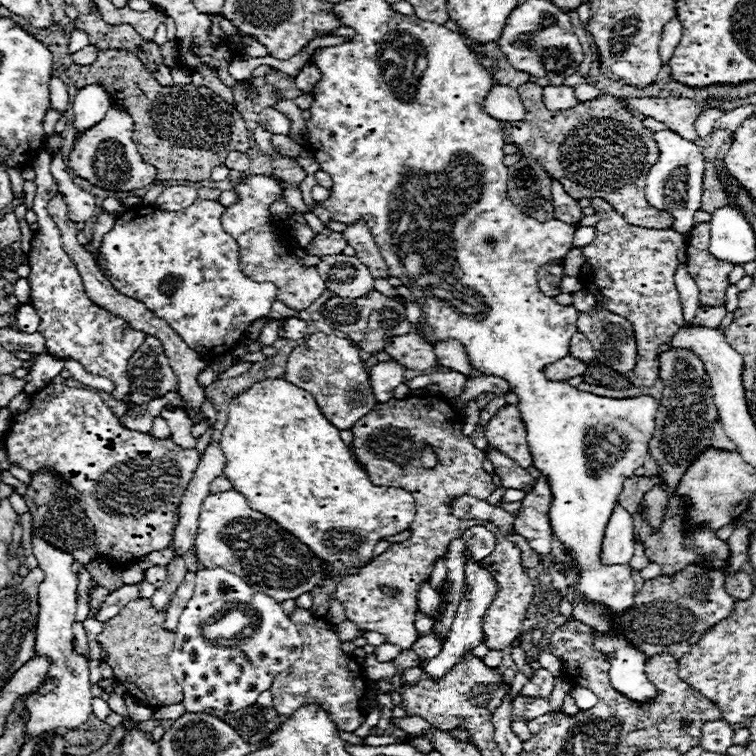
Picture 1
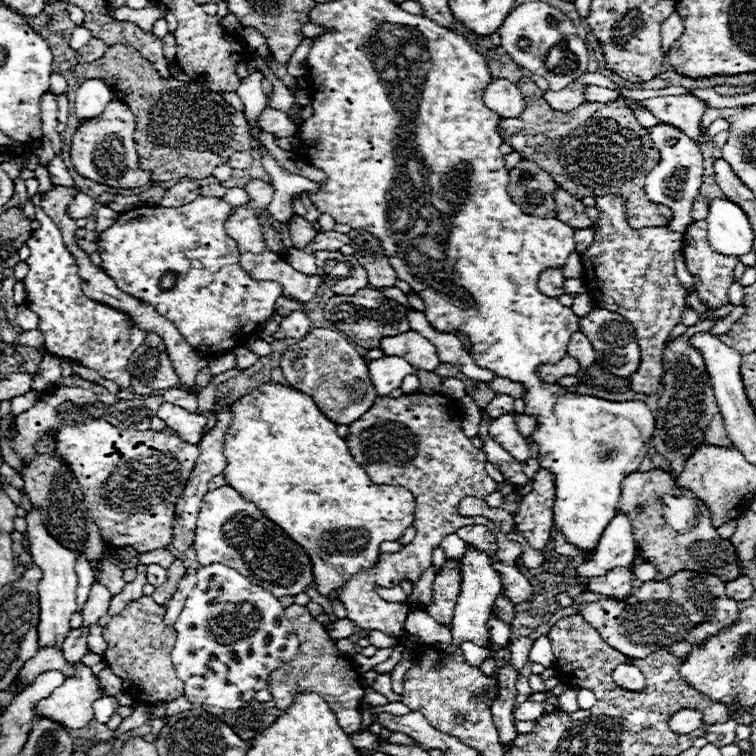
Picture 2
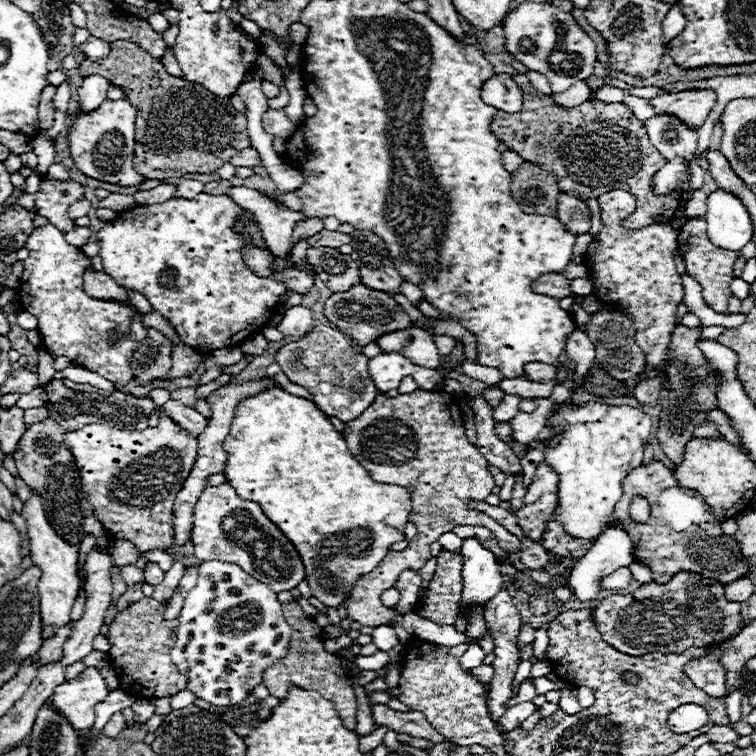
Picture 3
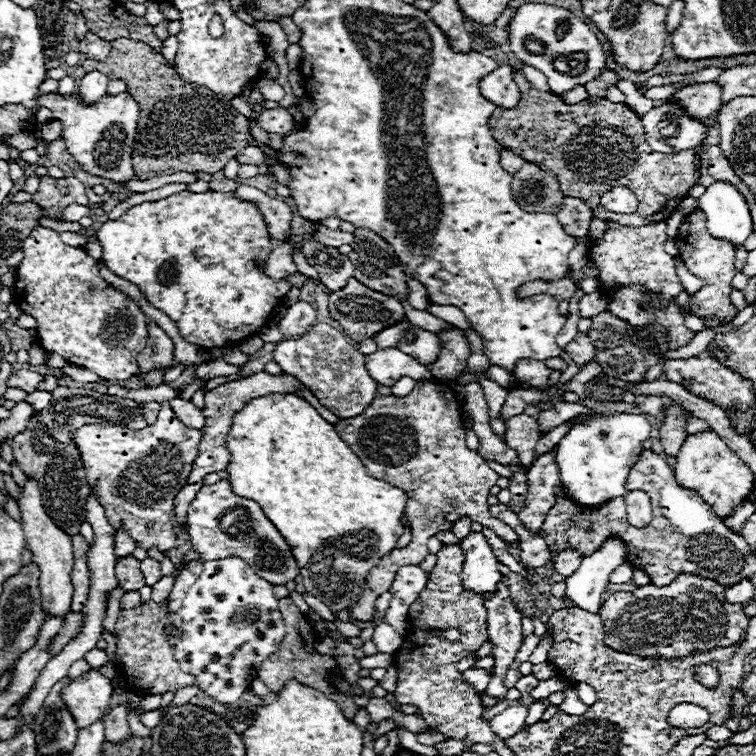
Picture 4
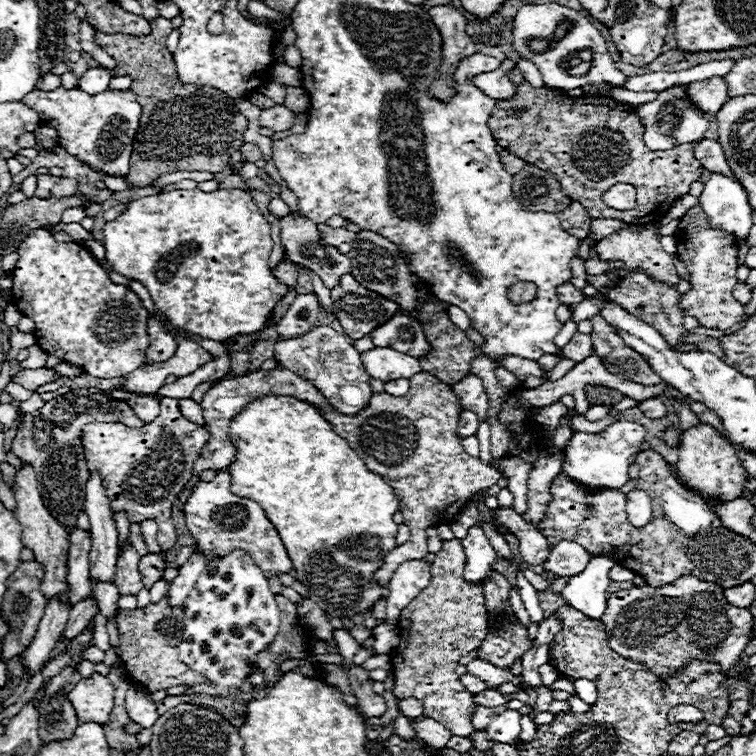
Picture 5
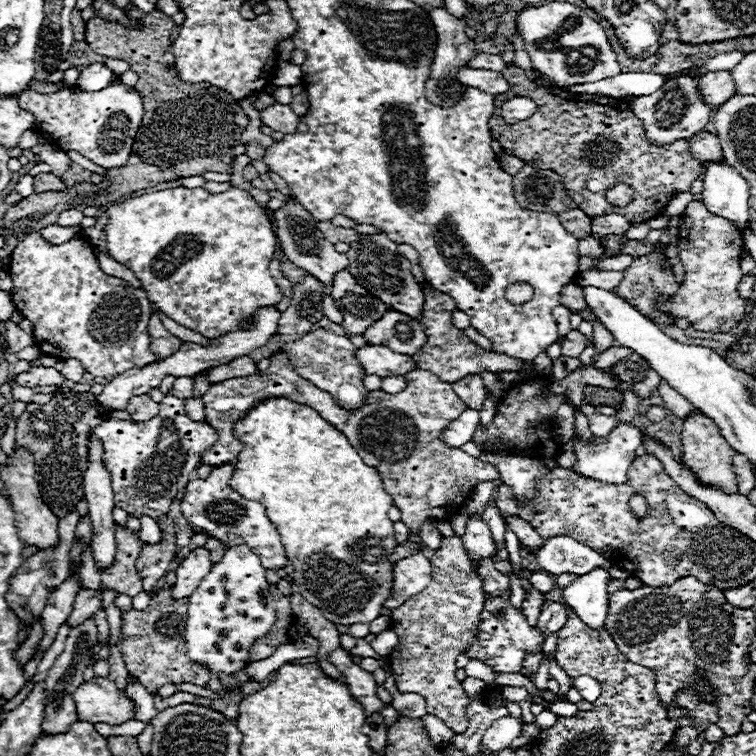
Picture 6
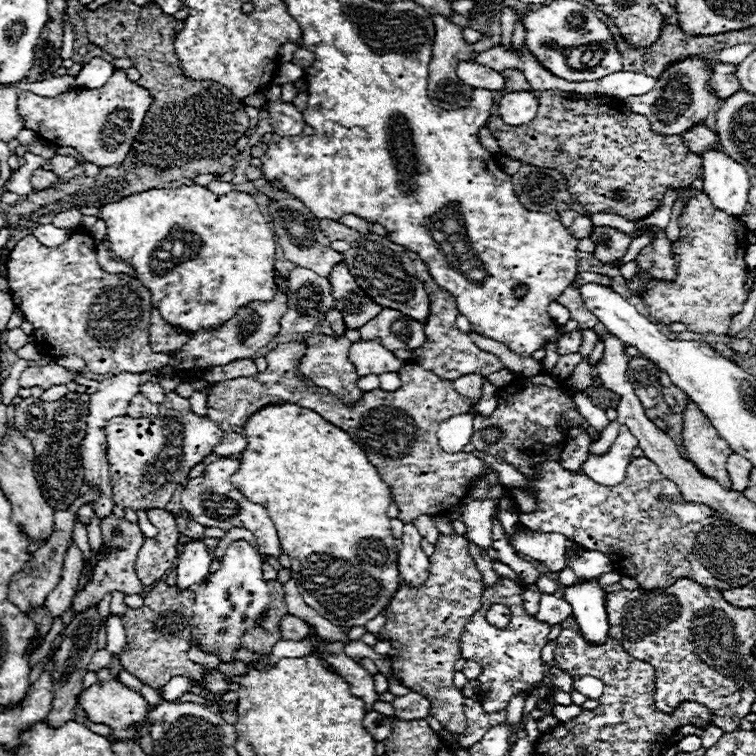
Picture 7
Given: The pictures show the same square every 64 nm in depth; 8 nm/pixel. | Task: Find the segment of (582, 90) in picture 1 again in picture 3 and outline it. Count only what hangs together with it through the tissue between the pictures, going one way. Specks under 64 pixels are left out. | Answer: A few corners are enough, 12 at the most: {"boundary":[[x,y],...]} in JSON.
{"boundary":[[602,86],[590,100],[624,102],[620,88]]}

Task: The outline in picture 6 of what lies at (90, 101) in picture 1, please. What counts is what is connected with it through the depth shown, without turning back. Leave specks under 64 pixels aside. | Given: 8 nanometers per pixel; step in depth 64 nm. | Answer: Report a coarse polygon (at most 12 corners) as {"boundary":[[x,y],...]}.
{"boundary":[[94,62],[80,72],[76,86],[86,92],[106,88],[114,78],[108,66]]}

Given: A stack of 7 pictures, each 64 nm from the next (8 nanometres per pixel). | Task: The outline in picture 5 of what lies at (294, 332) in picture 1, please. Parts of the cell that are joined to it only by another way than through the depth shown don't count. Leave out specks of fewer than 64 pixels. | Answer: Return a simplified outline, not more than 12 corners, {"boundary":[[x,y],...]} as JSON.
{"boundary":[[296,296],[276,332],[302,336],[318,320],[318,296]]}

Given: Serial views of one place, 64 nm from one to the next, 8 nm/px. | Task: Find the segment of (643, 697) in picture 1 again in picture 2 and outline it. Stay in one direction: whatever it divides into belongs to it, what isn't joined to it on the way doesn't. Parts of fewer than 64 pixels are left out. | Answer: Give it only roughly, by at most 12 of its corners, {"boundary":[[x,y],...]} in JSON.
{"boundary":[[622,662],[612,672],[620,688],[642,692],[644,674],[634,664]]}

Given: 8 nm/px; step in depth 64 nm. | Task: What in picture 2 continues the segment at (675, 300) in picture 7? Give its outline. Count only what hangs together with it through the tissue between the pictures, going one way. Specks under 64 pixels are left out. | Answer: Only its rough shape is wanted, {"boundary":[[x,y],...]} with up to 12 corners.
{"boundary":[[706,220],[684,232],[684,262],[700,300],[728,304],[734,256],[712,252]]}

